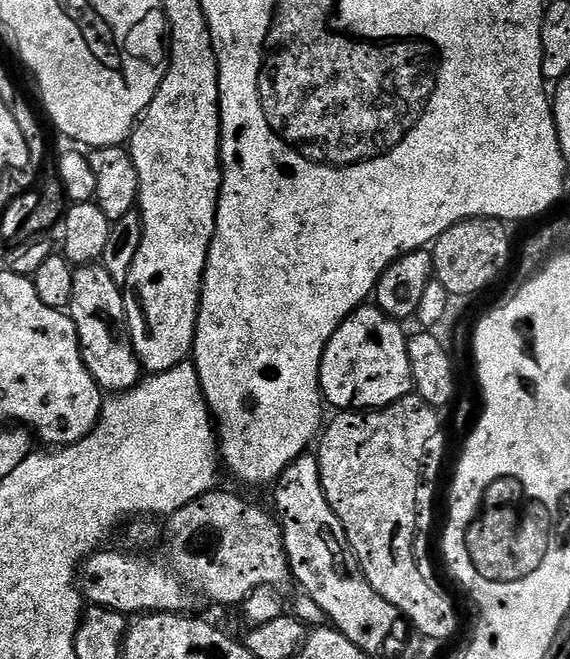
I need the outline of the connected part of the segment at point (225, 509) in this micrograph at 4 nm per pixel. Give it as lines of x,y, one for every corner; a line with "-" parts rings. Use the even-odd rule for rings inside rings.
213,490
204,496
199,496
194,502
190,502
186,506
182,506
177,512
173,512
166,524
166,535
163,537
162,543
159,545
157,556
144,556
148,554
132,554
136,556
127,556
124,552
104,552
105,550
97,550
80,565
78,569
78,587
82,593
83,599
89,605
98,608
109,608
115,612
125,614
147,614
150,612
174,612
177,614
187,613
192,610
199,596
205,596
208,600
213,600
216,604
235,604
239,605
248,596
251,595
256,588
273,588
278,584
289,583
290,569
288,566
288,555
284,549
284,534
281,525
275,519
271,520
262,509
256,504
251,504
248,500
243,500
240,496
235,496
232,492
220,492
221,490

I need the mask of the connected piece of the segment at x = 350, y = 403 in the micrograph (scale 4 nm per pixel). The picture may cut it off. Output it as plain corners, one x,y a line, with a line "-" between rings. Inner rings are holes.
357,308
334,330
334,338
324,348
320,367
323,399
336,410
387,408
403,396
413,395
408,336
401,325
381,308

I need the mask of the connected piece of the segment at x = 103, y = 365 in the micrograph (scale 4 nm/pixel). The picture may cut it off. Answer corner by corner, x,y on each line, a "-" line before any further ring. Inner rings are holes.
100,262
79,265
72,277
74,290
70,315
78,334
84,365
105,393
125,392
140,383
142,369
132,345
132,336
128,332
128,315
124,309
121,285
114,282

